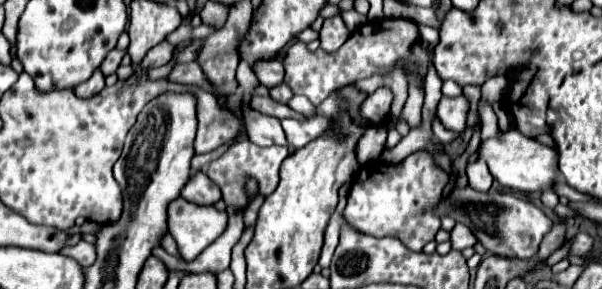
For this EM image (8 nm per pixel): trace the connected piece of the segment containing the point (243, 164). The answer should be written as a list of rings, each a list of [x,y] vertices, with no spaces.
[[[248,139],[232,145],[220,159],[212,161],[210,167],[208,167],[208,177],[212,181],[216,181],[216,185],[222,189],[222,195],[224,195],[224,201],[226,201],[226,207],[248,207],[248,203],[252,201],[252,197],[246,193],[246,181],[248,179],[256,179],[258,183],[258,195],[262,197],[268,197],[278,185],[280,181],[280,164],[286,157],[286,149],[282,147],[258,147],[254,143],[250,143]]]

